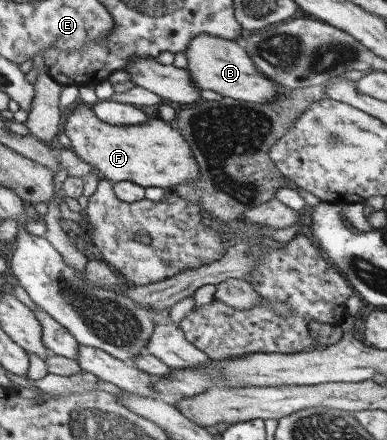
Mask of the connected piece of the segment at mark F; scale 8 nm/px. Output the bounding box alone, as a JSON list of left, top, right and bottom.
[64,105,199,189]

